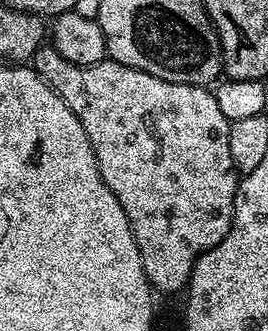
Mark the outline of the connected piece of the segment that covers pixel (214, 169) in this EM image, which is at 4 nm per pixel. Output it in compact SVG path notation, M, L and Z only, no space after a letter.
M42 44L37 47L37 51L31 59L31 66L32 69L36 70L37 75L65 101L67 108L75 114L79 124L83 126L83 132L89 137L89 142L93 146L93 152L97 157L97 166L101 170L101 179L105 181L107 188L111 190L115 200L119 202L127 216L133 239L139 248L145 279L149 281L150 287L158 295L160 295L159 293L173 294L176 290L184 291L189 277L193 275L193 266L197 263L197 259L202 254L207 253L215 244L219 244L223 240L223 236L227 236L229 226L233 223L233 198L237 195L239 172L233 167L231 150L227 148L229 121L223 116L219 104L215 104L213 90L203 86L159 80L159 76L151 76L147 72L124 66L112 60L96 62L90 66L71 64L71 60L63 60L63 56L59 56L59 52L52 44Z

